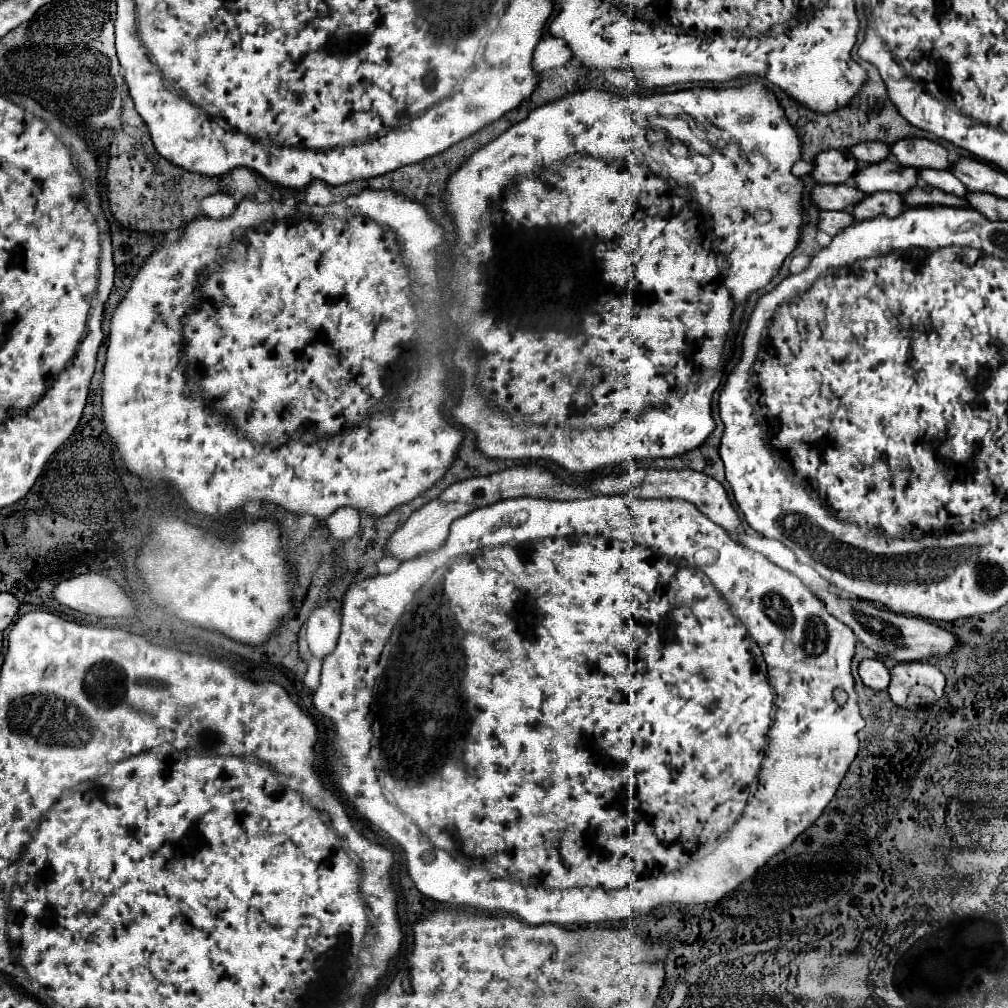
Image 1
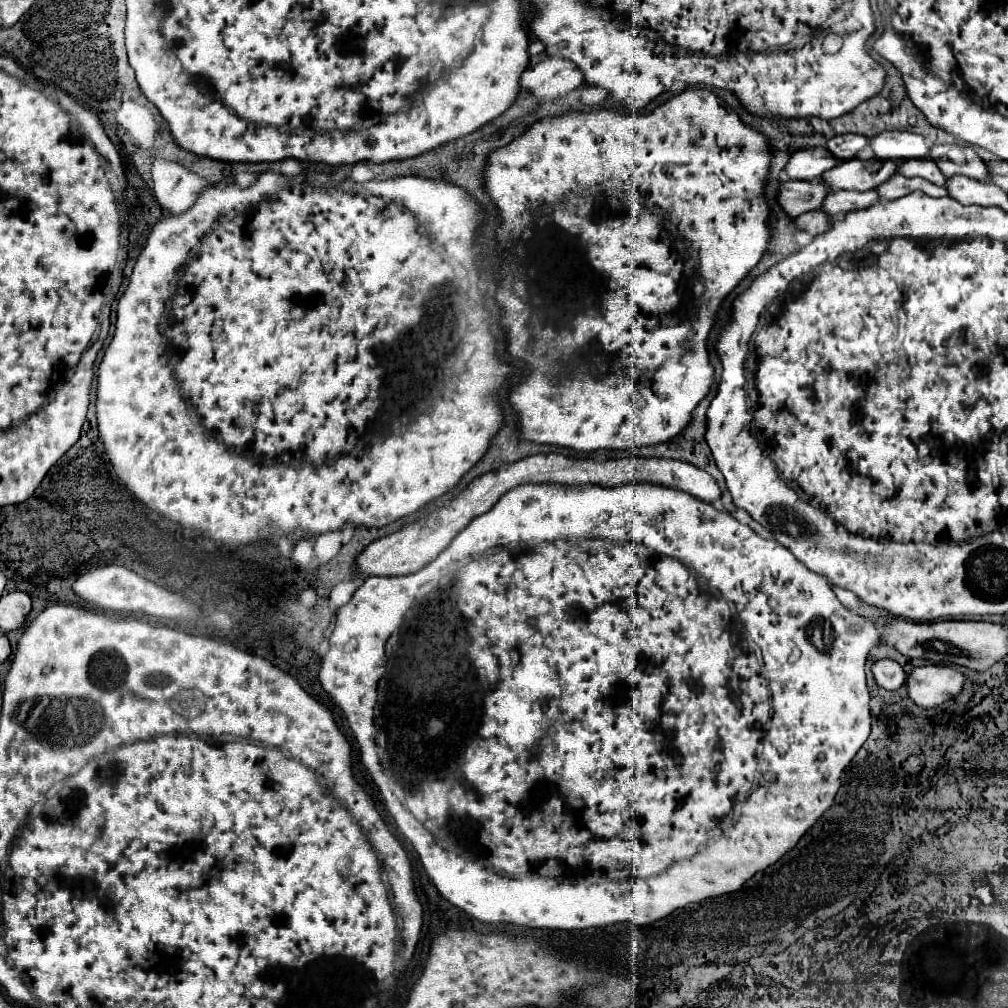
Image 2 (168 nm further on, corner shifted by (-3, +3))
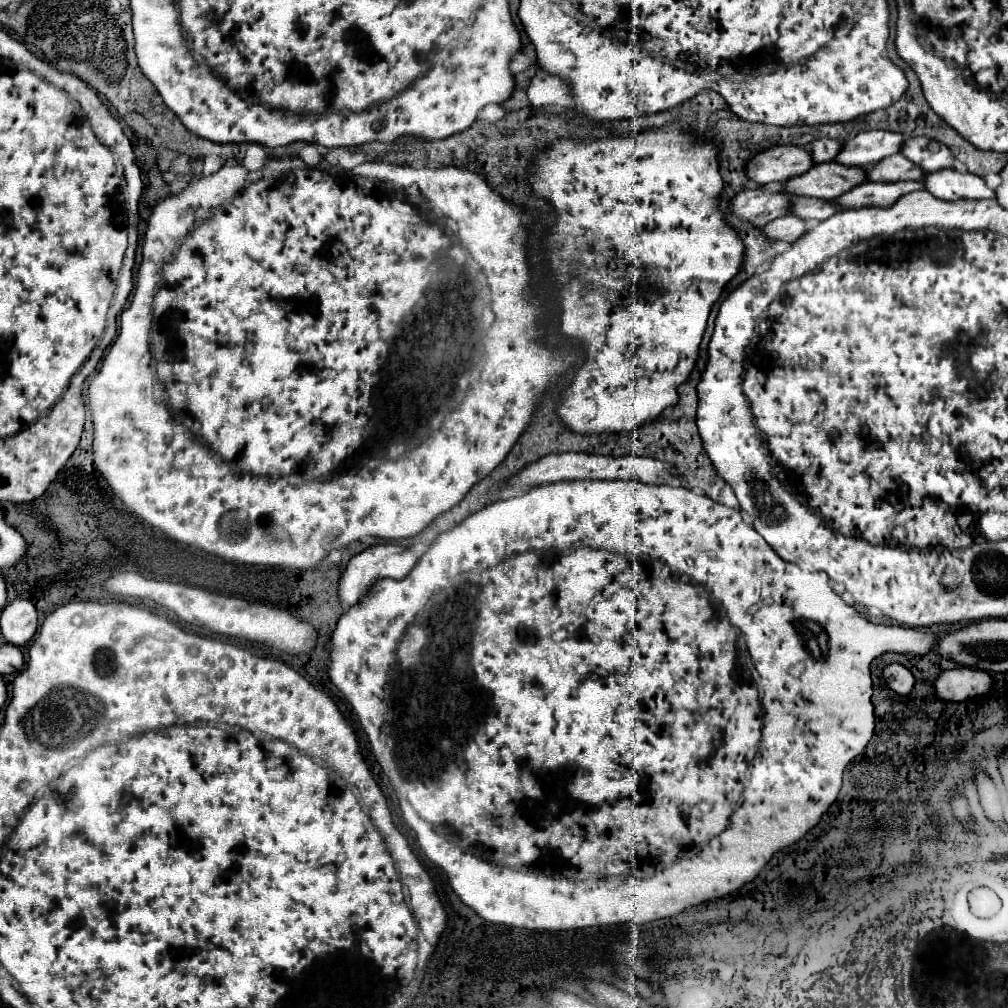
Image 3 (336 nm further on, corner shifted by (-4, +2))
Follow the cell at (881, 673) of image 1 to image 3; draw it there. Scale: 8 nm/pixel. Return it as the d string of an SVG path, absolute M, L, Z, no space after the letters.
M888 664L882 670L882 676L884 676L886 686L890 690L894 690L896 694L910 694L910 690L914 686L912 672L906 666L902 666L902 664Z

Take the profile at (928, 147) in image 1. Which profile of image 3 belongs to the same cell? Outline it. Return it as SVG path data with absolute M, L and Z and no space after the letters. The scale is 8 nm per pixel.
M866 130L844 144L842 152L836 156L836 162L858 166L876 164L892 154L898 154L902 144L904 136L900 136L900 132L896 134L888 130Z

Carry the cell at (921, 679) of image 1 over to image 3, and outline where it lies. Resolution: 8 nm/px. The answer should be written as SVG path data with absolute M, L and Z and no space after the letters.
M972 668L942 670L934 680L934 694L944 702L964 702L968 698L986 694L992 684L988 672Z

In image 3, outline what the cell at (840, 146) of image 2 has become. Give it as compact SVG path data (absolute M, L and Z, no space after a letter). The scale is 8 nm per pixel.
M822 138L812 142L812 160L818 162L832 162L834 156L838 156L842 148L842 142L838 140L830 140L830 138Z

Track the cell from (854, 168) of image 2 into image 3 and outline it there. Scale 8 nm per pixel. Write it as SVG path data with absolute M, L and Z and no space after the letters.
M824 162L824 164L814 164L806 174L788 180L784 192L792 196L814 196L824 200L836 200L844 192L864 182L868 182L866 168Z

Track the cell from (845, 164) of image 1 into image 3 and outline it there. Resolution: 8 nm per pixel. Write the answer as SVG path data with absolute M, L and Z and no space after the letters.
M774 146L754 156L748 162L746 172L750 180L754 180L760 186L770 182L786 182L786 180L792 180L792 176L802 176L804 172L808 172L808 168L814 166L810 158L812 156L806 148Z

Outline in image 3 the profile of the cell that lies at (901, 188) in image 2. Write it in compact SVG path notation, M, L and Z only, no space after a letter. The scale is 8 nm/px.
M866 182L838 198L840 208L864 208L864 206L892 206L900 196L926 190L924 182Z

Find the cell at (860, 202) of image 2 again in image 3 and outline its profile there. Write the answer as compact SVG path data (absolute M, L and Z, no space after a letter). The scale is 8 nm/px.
M796 198L792 212L800 218L804 218L806 222L822 222L826 218L830 218L832 214L836 214L840 208L834 200L820 200L820 198Z

